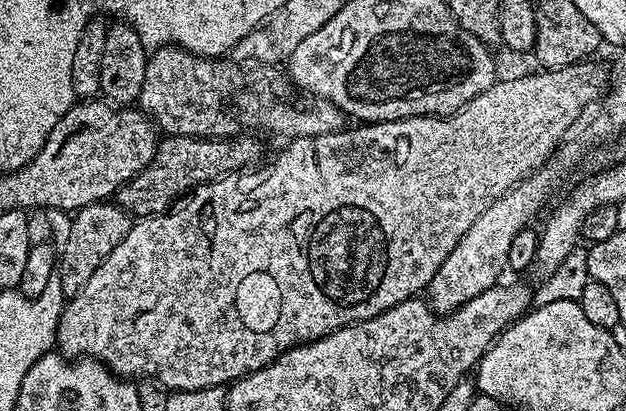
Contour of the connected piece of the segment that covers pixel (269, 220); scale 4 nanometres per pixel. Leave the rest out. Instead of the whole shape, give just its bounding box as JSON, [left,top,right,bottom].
[55,62,609,392]

